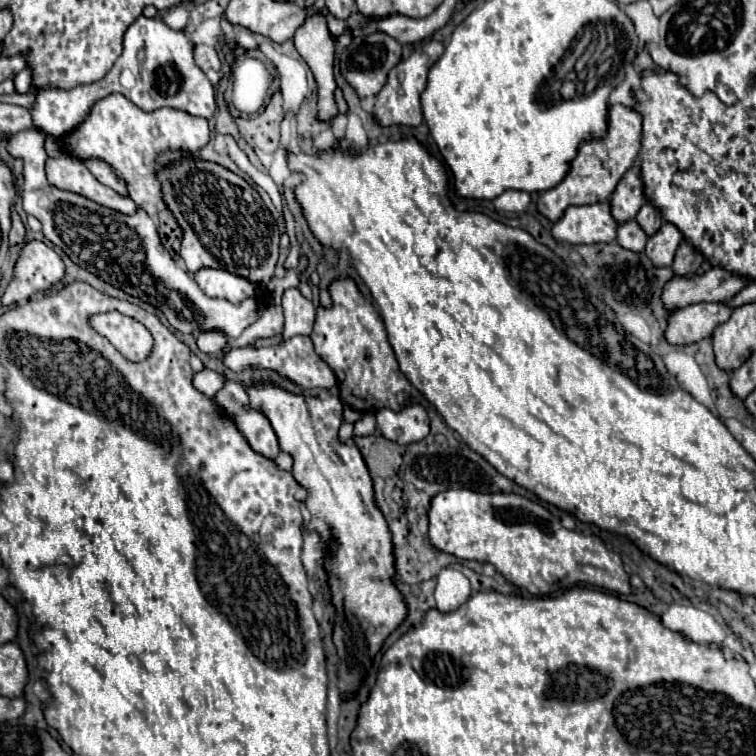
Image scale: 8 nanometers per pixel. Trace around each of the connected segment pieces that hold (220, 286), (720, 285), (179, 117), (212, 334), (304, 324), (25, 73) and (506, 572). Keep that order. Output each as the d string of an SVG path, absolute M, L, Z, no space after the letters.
M199 269L193 277L201 291L209 297L223 297L231 303L241 303L245 297L257 295L257 287L253 283L247 283L247 279L231 275L227 271Z
M711 267L703 275L673 277L671 281L667 281L661 293L661 301L667 311L683 309L687 305L703 301L723 303L725 299L731 299L737 291L741 291L745 285L745 279L723 271L721 267Z
M115 93L115 95L107 95L105 99L95 103L89 117L77 129L73 129L69 135L61 137L61 143L65 145L67 153L71 153L73 157L79 157L81 161L89 159L89 157L97 157L97 159L103 159L105 163L109 163L117 171L117 177L127 185L129 195L137 203L137 207L145 209L151 217L157 217L157 211L161 207L161 189L159 189L159 181L155 179L155 155L159 151L167 151L167 149L183 149L187 153L195 153L199 147L203 147L209 141L209 133L211 133L209 123L203 117L195 117L187 111L173 109L173 107L143 111L137 105L133 105L129 99L125 99L123 95Z
M203 331L197 337L197 347L209 355L219 353L225 345L227 345L227 335L223 335L221 331Z
M297 287L285 291L283 313L285 313L283 339L289 339L293 335L311 335L313 321L315 321L315 307L309 299L301 295Z
M23 69L23 71L13 79L13 83L15 83L15 91L17 91L17 93L27 93L29 87L31 87L31 71L29 71L29 69Z
M447 489L437 493L429 505L429 541L435 549L451 553L459 559L489 563L505 577L505 581L527 589L531 595L551 595L569 589L577 583L603 587L615 593L631 593L629 575L623 571L621 557L609 551L599 537L585 537L583 533L565 529L541 505L515 493L475 493L469 489Z

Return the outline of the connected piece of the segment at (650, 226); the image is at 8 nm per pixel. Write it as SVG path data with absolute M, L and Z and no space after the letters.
M645 203L645 205L641 207L641 211L639 211L639 215L635 217L635 221L637 221L637 225L647 233L647 237L655 235L655 233L661 229L661 225L663 225L661 215L655 211L655 207L653 207L651 203Z

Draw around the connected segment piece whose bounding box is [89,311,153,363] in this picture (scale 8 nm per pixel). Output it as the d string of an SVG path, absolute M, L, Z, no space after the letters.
M119 311L97 313L89 317L91 327L107 337L111 345L127 359L127 361L145 361L153 349L153 337L143 323L137 319L123 315Z

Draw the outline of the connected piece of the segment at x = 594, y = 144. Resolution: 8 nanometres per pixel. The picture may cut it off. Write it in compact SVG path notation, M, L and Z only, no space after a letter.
M613 105L607 113L607 135L601 139L589 139L579 147L577 157L571 161L571 169L565 179L539 195L537 211L549 221L557 221L569 205L595 205L611 197L611 191L623 177L623 173L635 163L641 145L641 115L625 105Z

